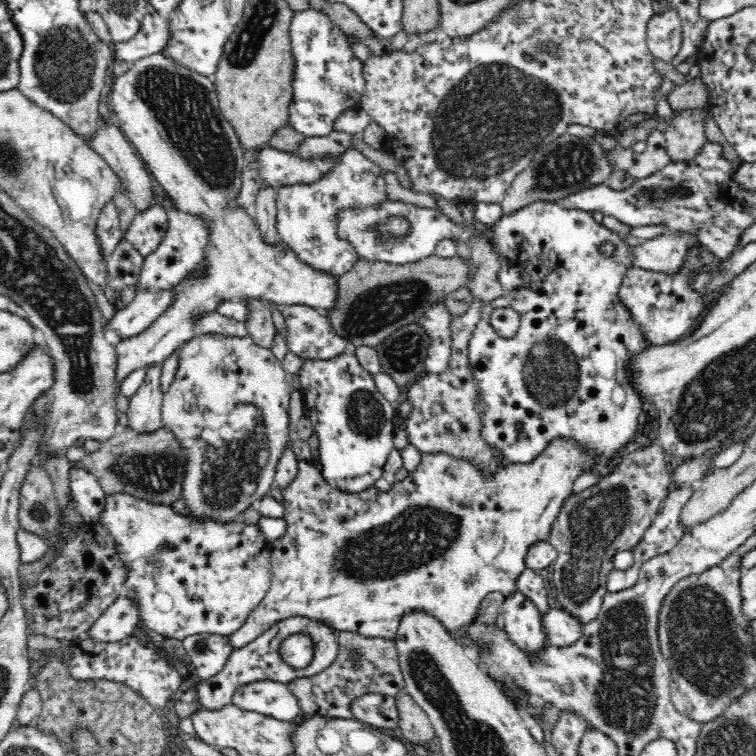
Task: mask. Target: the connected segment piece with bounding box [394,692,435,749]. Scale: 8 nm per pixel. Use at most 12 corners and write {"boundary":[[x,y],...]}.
{"boundary":[[407,692],[394,698],[398,727],[418,749],[435,734],[428,714]]}

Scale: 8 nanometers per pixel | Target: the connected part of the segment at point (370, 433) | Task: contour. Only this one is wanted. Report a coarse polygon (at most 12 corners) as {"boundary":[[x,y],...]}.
{"boundary":[[353,350],[304,359],[325,482],[375,487],[398,412]]}

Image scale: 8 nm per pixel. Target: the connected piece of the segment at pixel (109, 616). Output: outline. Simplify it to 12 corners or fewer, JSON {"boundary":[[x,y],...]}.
{"boundary":[[122,594],[84,637],[118,642],[140,622],[137,602]]}

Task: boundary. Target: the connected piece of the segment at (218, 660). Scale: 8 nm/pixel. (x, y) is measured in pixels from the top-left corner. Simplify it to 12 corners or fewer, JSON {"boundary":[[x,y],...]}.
{"boundary":[[227,636],[181,641],[201,681],[216,676],[233,651]]}

